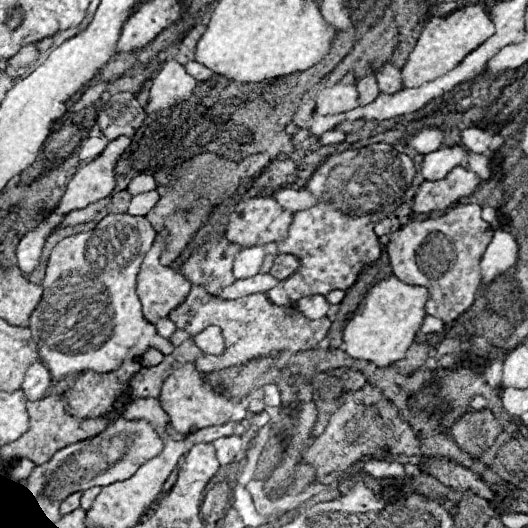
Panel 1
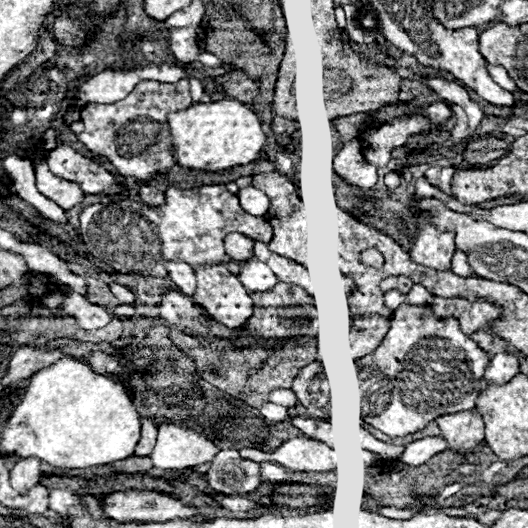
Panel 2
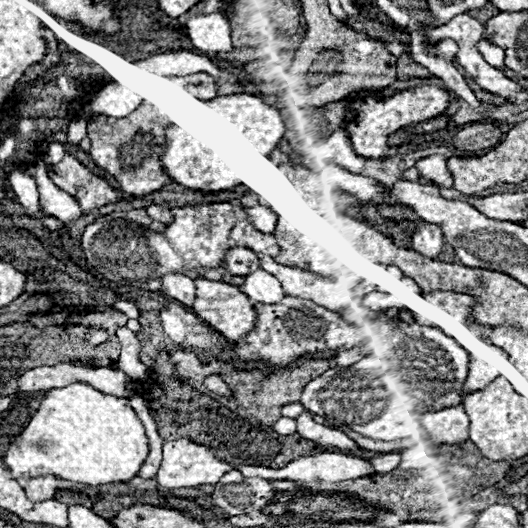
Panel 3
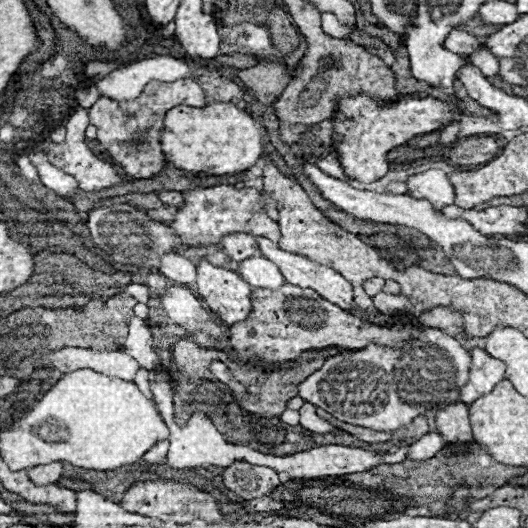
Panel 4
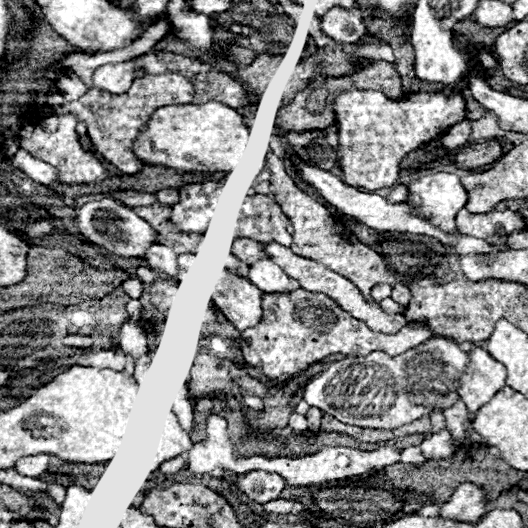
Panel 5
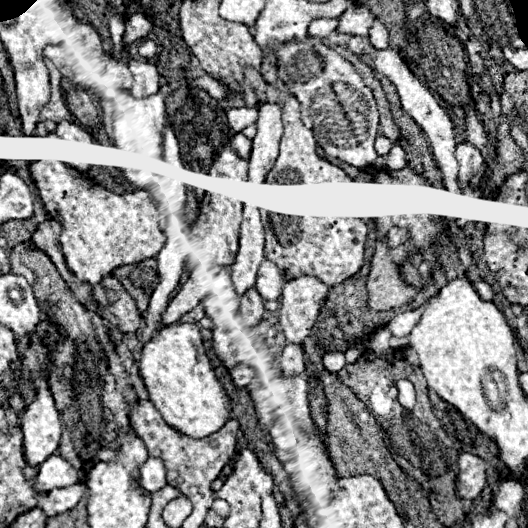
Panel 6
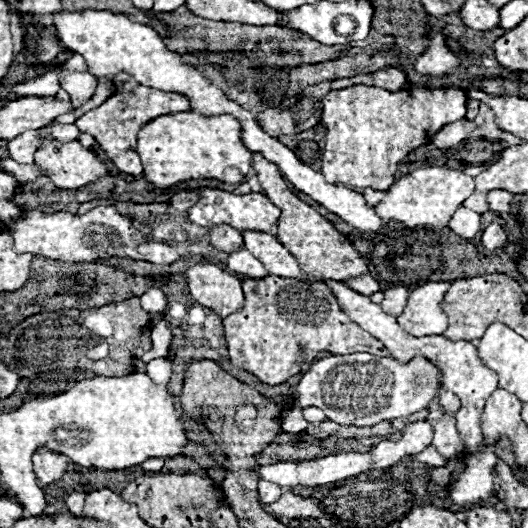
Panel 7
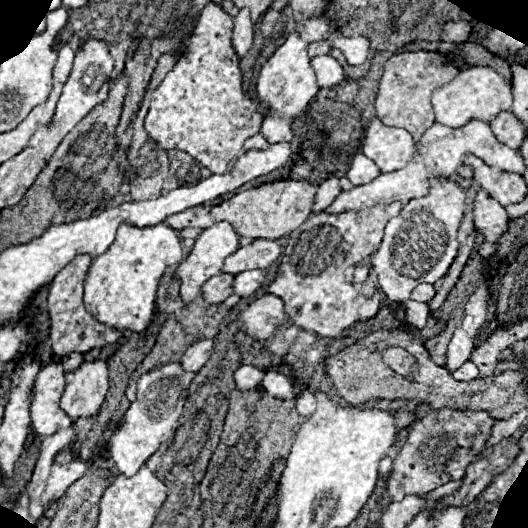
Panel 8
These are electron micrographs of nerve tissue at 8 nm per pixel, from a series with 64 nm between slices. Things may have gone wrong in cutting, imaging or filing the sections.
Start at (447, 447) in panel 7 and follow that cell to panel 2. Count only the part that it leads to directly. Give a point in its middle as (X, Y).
(420, 453)

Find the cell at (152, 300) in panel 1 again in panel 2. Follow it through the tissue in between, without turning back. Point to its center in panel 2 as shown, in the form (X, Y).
(368, 332)

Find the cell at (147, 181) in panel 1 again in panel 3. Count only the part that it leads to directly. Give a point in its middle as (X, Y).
(287, 426)

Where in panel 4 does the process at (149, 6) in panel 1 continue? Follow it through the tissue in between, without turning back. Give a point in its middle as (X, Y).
(169, 501)

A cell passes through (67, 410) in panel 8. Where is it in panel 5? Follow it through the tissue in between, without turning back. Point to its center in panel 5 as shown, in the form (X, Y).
(76, 166)

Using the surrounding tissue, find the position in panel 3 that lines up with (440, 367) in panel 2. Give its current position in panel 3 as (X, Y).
(425, 366)

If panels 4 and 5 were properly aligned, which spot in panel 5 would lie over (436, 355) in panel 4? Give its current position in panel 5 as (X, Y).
(441, 357)

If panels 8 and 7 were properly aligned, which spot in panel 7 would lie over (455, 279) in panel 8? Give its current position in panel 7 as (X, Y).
(344, 438)

